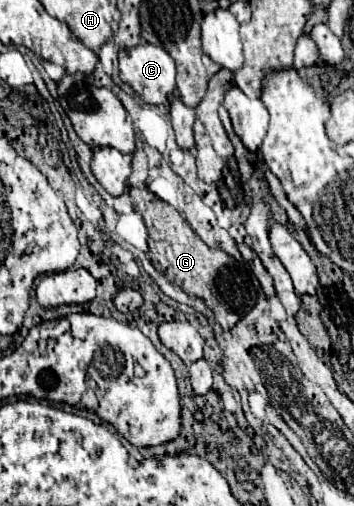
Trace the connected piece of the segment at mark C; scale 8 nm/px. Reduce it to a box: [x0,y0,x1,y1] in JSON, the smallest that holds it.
[119,43,175,107]

